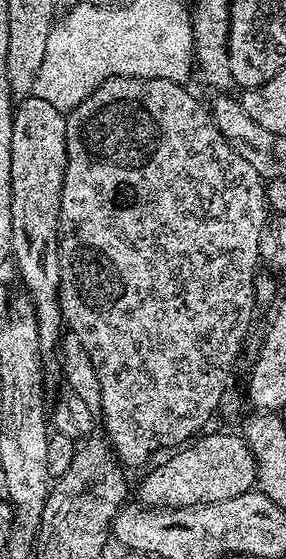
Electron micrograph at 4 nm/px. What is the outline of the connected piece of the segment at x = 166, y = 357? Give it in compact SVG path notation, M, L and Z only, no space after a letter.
M112 77L66 115L66 168L58 226L58 296L62 322L69 334L80 337L80 345L84 345L84 349L88 349L88 357L92 357L92 369L96 369L96 377L100 381L101 414L106 415L104 431L110 446L127 468L137 463L149 464L149 459L161 447L177 448L193 440L203 430L201 427L213 417L214 410L222 403L222 394L230 383L234 362L242 351L242 342L250 331L256 308L254 277L260 271L258 250L262 247L262 226L268 216L266 183L256 169L252 169L252 165L248 165L248 161L244 161L244 157L228 145L214 124L211 108L207 104L205 107L188 88L181 83L173 83L171 79Z

